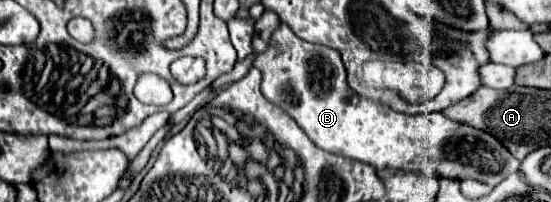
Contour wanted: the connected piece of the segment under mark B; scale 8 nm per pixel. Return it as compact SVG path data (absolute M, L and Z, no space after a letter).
M280 25L272 35L268 51L260 53L254 63L262 69L262 93L268 101L286 109L318 147L334 155L370 163L376 169L436 173L448 179L472 177L488 185L498 185L520 167L520 161L486 131L456 123L442 113L394 113L386 105L374 105L374 101L358 97L346 83L340 53L302 41L288 25Z

